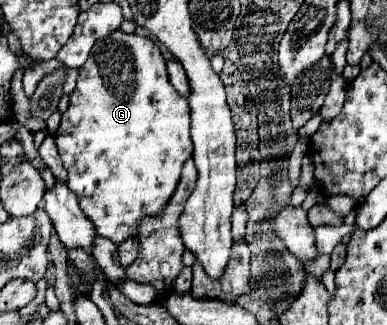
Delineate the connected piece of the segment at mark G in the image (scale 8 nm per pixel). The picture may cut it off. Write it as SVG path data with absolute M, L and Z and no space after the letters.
M113 31L105 39L99 39L89 59L79 67L79 79L75 91L69 95L69 107L61 115L61 125L55 133L61 161L69 171L69 189L77 193L81 211L91 219L95 231L121 243L137 233L137 223L143 215L157 215L165 207L167 197L173 195L181 175L181 165L193 153L189 137L189 105L171 87L167 79L165 59L159 47L141 35L127 35Z

